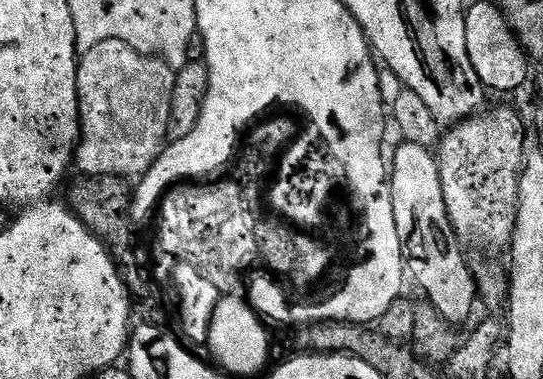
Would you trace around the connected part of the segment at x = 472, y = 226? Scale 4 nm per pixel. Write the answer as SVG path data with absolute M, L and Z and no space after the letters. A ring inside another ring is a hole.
M512 107L490 109L451 126L438 142L438 160L446 210L461 242L500 253L511 246L516 231L522 174L526 168L526 125Z

